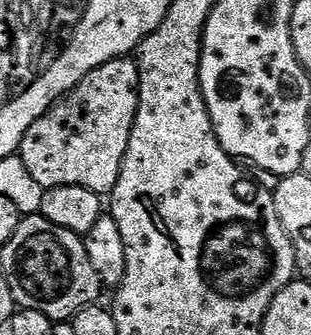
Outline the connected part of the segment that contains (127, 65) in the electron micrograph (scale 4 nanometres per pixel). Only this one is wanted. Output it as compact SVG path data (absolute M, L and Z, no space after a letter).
M130 56L113 58L108 64L96 68L82 82L79 82L69 94L55 102L54 105L50 107L49 112L36 119L32 124L32 128L28 128L28 132L24 136L20 147L22 163L24 164L24 168L28 168L32 180L36 180L36 184L40 184L43 191L51 190L57 186L79 186L80 188L88 188L92 192L103 196L109 195L111 191L113 191L115 184L118 183L118 177L122 171L122 161L126 159L126 153L128 152L128 140L132 136L132 128L138 115L138 85L140 85L140 72L138 71L137 61Z

